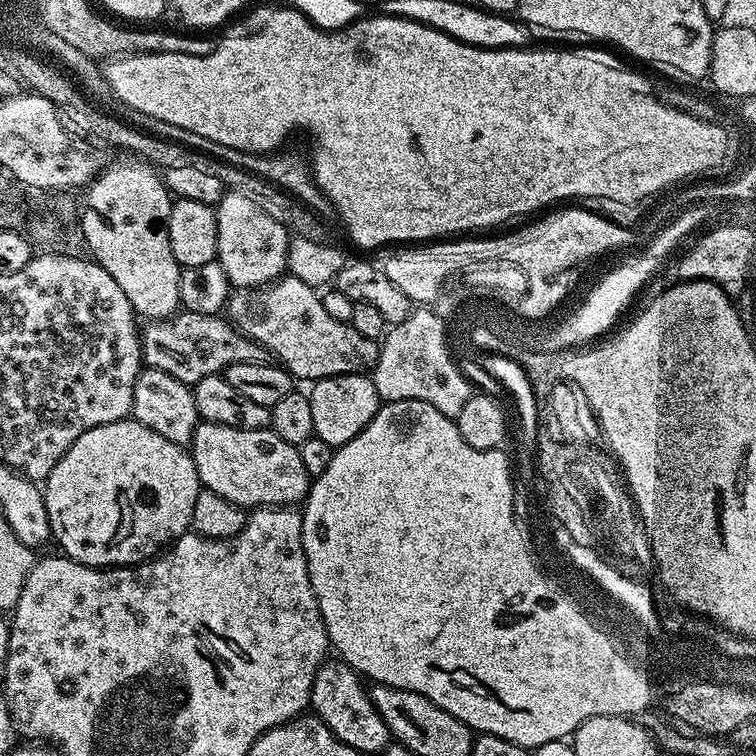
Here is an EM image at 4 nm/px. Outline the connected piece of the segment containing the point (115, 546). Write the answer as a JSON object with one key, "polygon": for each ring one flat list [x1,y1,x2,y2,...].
{"polygon":[[129,418,110,422,106,426,94,426,94,430,86,430,86,434,77,438,62,454,62,458,56,463,48,479,43,481,42,491,46,502,46,514,50,518,52,540,60,543,59,551,70,559,77,560,79,564,88,564,91,568,110,568,143,564,145,560,153,559,161,549,171,545,179,536,189,531,194,514,194,498,198,498,201,487,198,470,192,461,192,453,185,445,170,442,170,438,162,438,162,434,150,430,150,426,142,426,136,420]]}

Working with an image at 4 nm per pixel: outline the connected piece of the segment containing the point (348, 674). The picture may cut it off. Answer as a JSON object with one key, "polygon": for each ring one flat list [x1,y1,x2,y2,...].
{"polygon":[[339,658,325,659,320,669,314,674,314,684,310,690,308,703,311,711,330,729,337,738,346,742,346,746,354,746,362,754,368,752,383,753,390,743,386,722,374,710,369,689,364,688,365,681,360,673]]}

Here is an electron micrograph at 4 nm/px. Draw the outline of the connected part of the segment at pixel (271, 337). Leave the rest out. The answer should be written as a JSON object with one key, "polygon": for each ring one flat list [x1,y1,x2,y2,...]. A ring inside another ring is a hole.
{"polygon":[[287,274,267,287,233,291,226,305,226,316,242,335,261,344,265,353,273,352,275,363,297,381,315,382,347,372,367,373,376,367,380,357,377,341,362,338,351,324,330,318,317,289]]}

